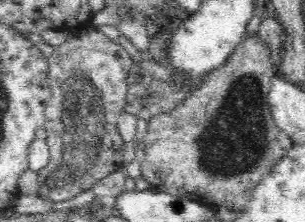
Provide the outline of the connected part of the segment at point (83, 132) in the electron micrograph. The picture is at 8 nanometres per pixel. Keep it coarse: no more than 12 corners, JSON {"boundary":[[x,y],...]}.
{"boundary":[[103,32],[49,62],[37,198],[75,200],[123,170],[135,66]]}

